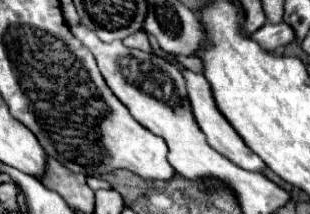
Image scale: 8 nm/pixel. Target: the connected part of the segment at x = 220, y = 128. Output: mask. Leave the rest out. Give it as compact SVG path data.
M181 70L183 78L185 78L185 86L187 86L187 96L189 96L189 104L191 104L191 110L193 110L193 116L201 128L201 132L205 134L207 142L219 150L223 156L227 156L231 162L237 162L241 168L245 170L251 170L251 172L259 172L265 168L265 162L259 160L259 156L241 140L241 136L237 136L237 132L233 130L233 126L225 120L225 116L221 116L221 112L217 110L215 106L215 100L213 100L213 94L211 94L211 88L209 88L209 82L205 80L203 74L197 74L197 72L191 72L191 70Z

